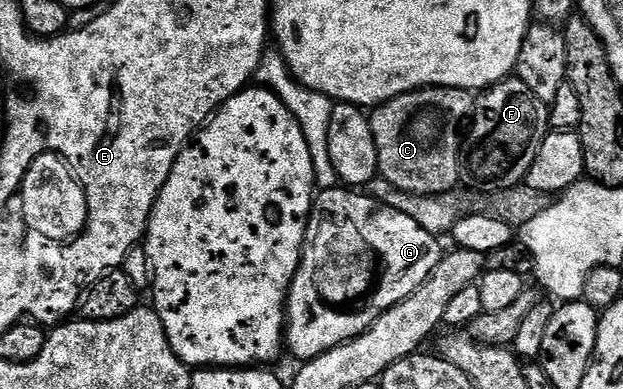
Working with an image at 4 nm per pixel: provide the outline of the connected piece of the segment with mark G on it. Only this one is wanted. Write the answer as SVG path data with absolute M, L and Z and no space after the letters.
M346 186L328 188L324 190L324 198L328 198L328 202L324 198L316 198L316 203L326 214L353 214L357 208L362 215L362 228L366 223L370 226L368 230L376 230L376 246L384 254L384 262L386 262L384 286L382 286L380 294L376 296L376 300L372 302L372 308L366 310L366 314L346 318L346 316L334 316L334 314L322 316L320 310L304 310L304 300L306 300L304 296L308 290L306 290L306 282L300 280L300 298L294 298L296 304L292 302L292 320L286 320L284 329L284 340L288 345L288 352L291 352L298 362L316 358L320 354L340 346L344 341L354 340L368 331L376 322L376 318L380 318L380 314L392 310L392 306L396 306L401 300L414 293L429 278L432 270L436 270L440 258L444 255L443 241L439 237L433 236L428 230L424 230L424 226L412 222L412 218L408 218L408 214L400 214L385 206L379 207L377 209L379 212L373 214L374 208L376 209L373 199L365 198L366 200L362 200L356 205L353 195L355 196L355 193Z

